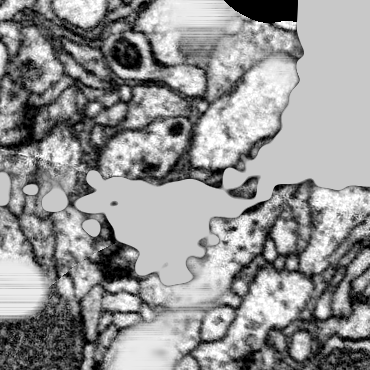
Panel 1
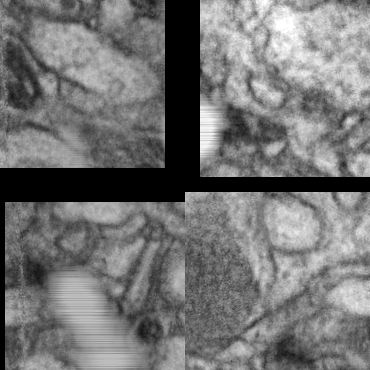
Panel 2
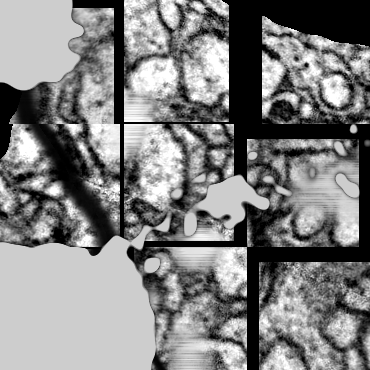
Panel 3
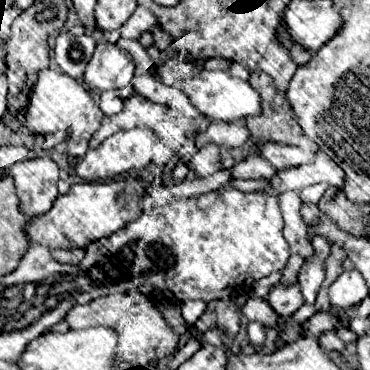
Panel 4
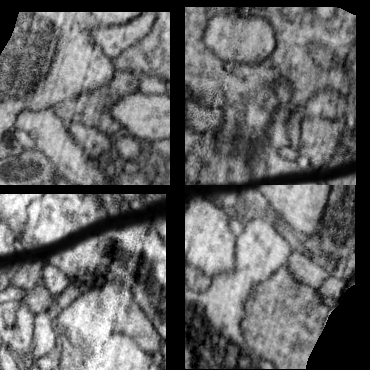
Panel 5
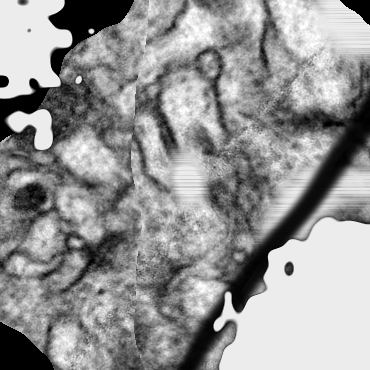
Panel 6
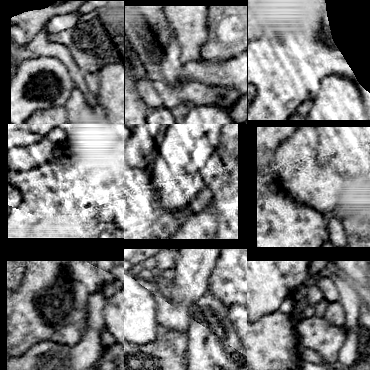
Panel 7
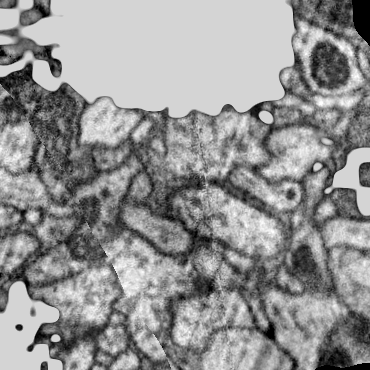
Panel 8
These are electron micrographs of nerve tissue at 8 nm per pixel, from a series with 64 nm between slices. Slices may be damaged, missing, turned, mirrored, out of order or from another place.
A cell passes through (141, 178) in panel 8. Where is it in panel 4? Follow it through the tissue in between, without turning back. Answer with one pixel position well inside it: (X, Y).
(205, 161)

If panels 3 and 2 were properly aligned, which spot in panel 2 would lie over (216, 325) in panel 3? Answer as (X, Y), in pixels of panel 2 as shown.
(284, 298)

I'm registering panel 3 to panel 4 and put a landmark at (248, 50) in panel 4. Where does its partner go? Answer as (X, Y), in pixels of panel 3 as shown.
(270, 323)

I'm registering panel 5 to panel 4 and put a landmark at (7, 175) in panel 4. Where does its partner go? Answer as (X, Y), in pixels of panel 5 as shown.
(295, 259)

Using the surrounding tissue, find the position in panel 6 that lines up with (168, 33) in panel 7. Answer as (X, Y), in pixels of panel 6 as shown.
(100, 78)

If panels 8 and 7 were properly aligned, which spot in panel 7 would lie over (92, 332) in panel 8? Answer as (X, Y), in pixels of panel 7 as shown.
(298, 324)

